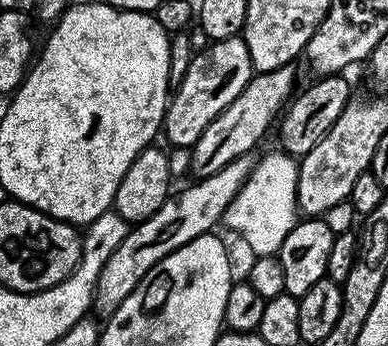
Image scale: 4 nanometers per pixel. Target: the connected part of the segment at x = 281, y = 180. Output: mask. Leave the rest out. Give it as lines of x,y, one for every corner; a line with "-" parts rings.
285,152
270,153
267,157
258,157
248,179
226,208
224,225
246,240
251,254
269,257
277,254
284,243
288,231
300,217
298,208
298,161

